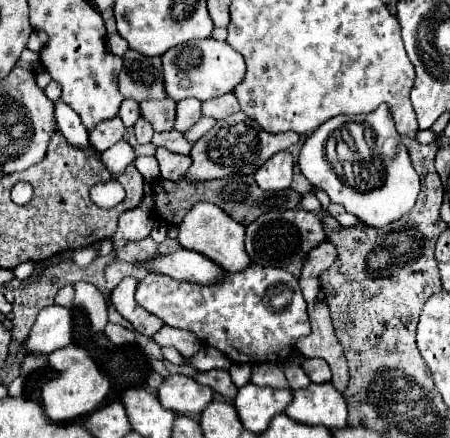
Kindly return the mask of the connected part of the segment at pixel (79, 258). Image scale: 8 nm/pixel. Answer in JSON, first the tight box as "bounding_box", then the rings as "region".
{"bounding_box":[73,246,97,268],"region":[[[85,246],[85,248],[79,248],[79,250],[73,252],[73,262],[81,268],[89,266],[95,258],[97,258],[97,250],[93,246]]]}

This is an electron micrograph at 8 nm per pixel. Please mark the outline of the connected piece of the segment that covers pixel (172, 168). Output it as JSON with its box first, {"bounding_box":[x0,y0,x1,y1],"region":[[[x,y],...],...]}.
{"bounding_box":[155,148,191,180],"region":[[[157,148],[155,158],[159,162],[159,172],[163,180],[181,180],[185,176],[185,172],[191,166],[191,158],[189,156],[181,156],[175,152],[169,152],[167,148]]]}

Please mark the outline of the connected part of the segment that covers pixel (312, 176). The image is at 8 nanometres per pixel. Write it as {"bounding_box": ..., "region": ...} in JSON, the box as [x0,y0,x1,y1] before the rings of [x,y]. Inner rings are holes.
{"bounding_box":[299,104,419,228],"region":[[[385,104],[369,114],[335,116],[315,128],[303,142],[299,160],[301,174],[319,190],[327,192],[331,202],[341,204],[371,228],[383,228],[407,214],[419,194],[419,176],[411,164],[405,144],[391,122]],[[335,138],[337,168],[327,158],[327,140]]]}

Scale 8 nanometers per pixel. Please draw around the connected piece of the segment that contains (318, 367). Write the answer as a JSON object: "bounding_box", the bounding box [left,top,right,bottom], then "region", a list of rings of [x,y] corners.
{"bounding_box":[301,360,331,382],"region":[[[303,360],[301,368],[313,382],[329,382],[331,380],[331,368],[325,360]]]}

